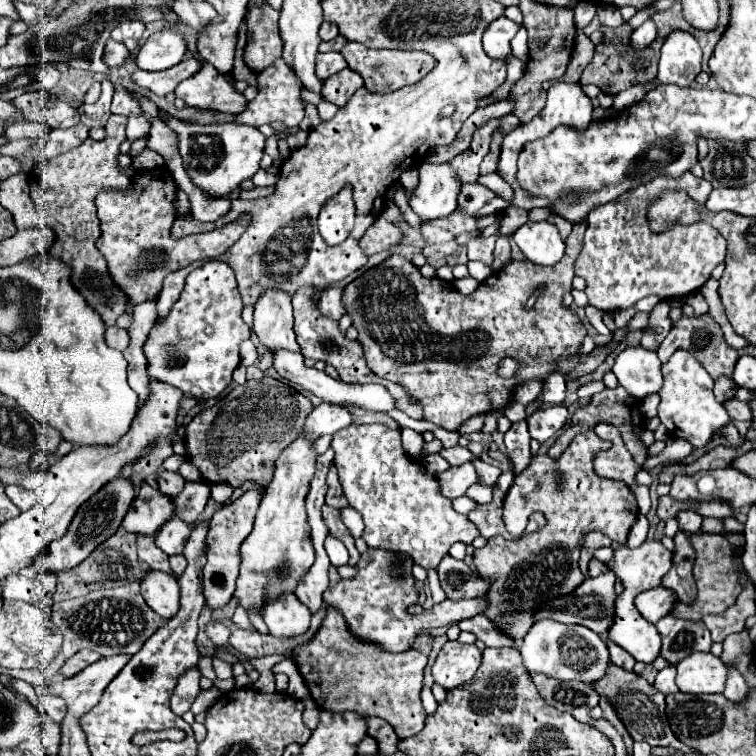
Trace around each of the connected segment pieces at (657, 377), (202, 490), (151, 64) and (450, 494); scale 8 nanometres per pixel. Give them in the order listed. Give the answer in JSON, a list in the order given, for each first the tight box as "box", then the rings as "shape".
[{"box":[613,346,663,400],"shape":[[[641,346],[625,348],[617,354],[613,372],[623,388],[631,392],[631,396],[637,396],[637,400],[643,400],[643,396],[659,392],[663,384],[661,376],[661,362],[655,352],[649,352]]]},{"box":[175,482,209,524],"shape":[[[187,482],[183,492],[175,496],[175,516],[185,520],[187,524],[195,524],[199,514],[203,512],[209,500],[209,484],[203,482]]]},{"box":[135,30,187,72],"shape":[[[159,30],[147,38],[135,56],[135,64],[147,72],[167,70],[185,58],[187,46],[175,30]]]},{"box":[437,462,479,500],"shape":[[[467,462],[467,464],[449,468],[443,474],[439,474],[437,476],[437,482],[439,482],[441,494],[445,498],[449,498],[449,500],[455,500],[455,498],[463,496],[469,486],[477,484],[479,482],[479,476],[477,476],[475,466],[471,462]]]}]

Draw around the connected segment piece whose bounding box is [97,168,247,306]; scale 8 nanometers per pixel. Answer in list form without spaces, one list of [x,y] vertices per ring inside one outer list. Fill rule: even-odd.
[[[157,168],[149,174],[139,172],[133,180],[133,188],[127,192],[101,192],[97,196],[97,218],[101,222],[97,248],[109,264],[115,284],[131,296],[131,306],[139,304],[139,300],[147,300],[147,296],[155,296],[155,292],[161,292],[163,278],[175,268],[183,268],[195,260],[221,256],[243,234],[243,228],[247,228],[247,216],[243,216],[243,220],[223,228],[193,234],[183,240],[171,240],[171,224],[175,220],[173,200],[175,182],[165,168]]]

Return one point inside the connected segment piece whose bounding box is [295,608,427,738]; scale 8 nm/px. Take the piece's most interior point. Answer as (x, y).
(343, 673)

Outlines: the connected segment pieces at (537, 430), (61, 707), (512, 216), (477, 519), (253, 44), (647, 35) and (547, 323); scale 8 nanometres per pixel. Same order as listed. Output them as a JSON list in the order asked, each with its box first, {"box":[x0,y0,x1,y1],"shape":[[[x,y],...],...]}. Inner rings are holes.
[{"box":[527,406,569,442],"shape":[[[553,406],[553,408],[545,408],[545,410],[541,408],[535,414],[531,414],[531,418],[527,418],[529,432],[535,440],[545,442],[567,424],[567,416],[569,416],[569,412],[565,406]]]},{"box":[41,694,67,722],"shape":[[[47,694],[45,698],[41,698],[45,710],[47,710],[47,716],[53,720],[53,722],[61,722],[65,718],[65,712],[67,712],[67,706],[63,704],[63,698],[59,696],[51,696]]]},{"box":[498,210,527,235],"shape":[[[505,210],[501,218],[501,227],[498,235],[513,234],[519,227],[527,223],[527,210]]]},{"box":[467,484,507,538],"shape":[[[493,484],[493,500],[491,500],[489,504],[479,504],[475,510],[471,510],[471,512],[467,514],[467,518],[479,528],[481,536],[491,538],[491,536],[495,536],[495,534],[501,534],[501,536],[507,534],[505,524],[503,524],[503,520],[501,520],[503,498],[505,498],[505,492],[499,490],[497,484]]]},{"box":[243,4,283,70],"shape":[[[263,4],[263,8],[249,8],[247,26],[251,30],[251,38],[245,46],[243,60],[251,70],[265,70],[271,62],[281,56],[283,40],[279,34],[279,12]]]},{"box":[631,20,657,50],"shape":[[[647,20],[643,26],[639,26],[633,34],[631,34],[631,48],[639,46],[639,50],[647,48],[653,40],[657,38],[657,26],[653,20]]]},{"box":[343,220,625,430],"shape":[[[581,220],[579,224],[573,226],[571,234],[565,240],[567,246],[565,256],[557,264],[535,266],[529,260],[521,260],[521,262],[513,260],[501,272],[495,272],[485,282],[481,282],[479,288],[469,296],[463,296],[451,284],[439,278],[423,278],[419,270],[403,256],[391,256],[381,266],[367,270],[355,282],[347,284],[343,294],[343,302],[347,304],[347,314],[353,316],[353,326],[359,332],[359,342],[363,344],[367,366],[371,368],[373,374],[401,384],[407,390],[407,396],[423,406],[425,420],[439,424],[447,430],[455,430],[463,420],[471,416],[507,408],[511,404],[513,390],[529,380],[545,382],[553,372],[561,372],[565,380],[577,380],[581,376],[593,374],[625,337],[615,340],[615,344],[609,344],[609,350],[593,350],[593,354],[585,356],[581,352],[583,324],[571,308],[563,306],[563,294],[571,290],[573,264],[583,248],[585,228],[587,228],[587,220]],[[539,288],[541,294],[537,296],[535,306],[531,310],[525,310],[525,300],[531,294],[535,294],[535,290]],[[421,312],[423,312],[423,322],[427,324],[425,326],[427,334],[423,336],[421,336]],[[567,356],[579,356],[581,366],[563,372],[557,366],[557,360]],[[503,358],[515,358],[519,362],[515,376],[509,380],[497,374],[499,360]]]}]

